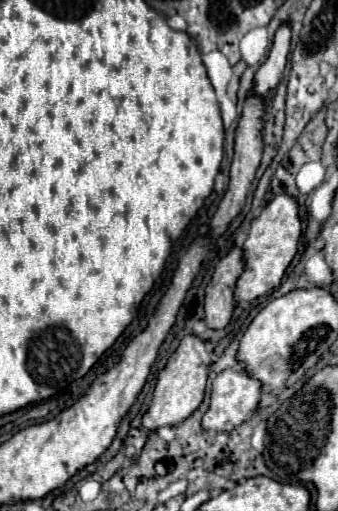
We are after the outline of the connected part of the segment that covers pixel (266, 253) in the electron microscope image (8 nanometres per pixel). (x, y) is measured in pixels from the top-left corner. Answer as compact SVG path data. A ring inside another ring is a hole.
M286 193L276 195L262 209L260 217L256 217L250 225L250 233L248 233L246 243L244 243L246 267L244 267L242 277L236 283L236 291L234 291L236 301L254 301L260 295L274 291L280 285L288 265L296 257L300 235L302 235L302 223L300 223L300 215L298 215L296 197L286 195Z

